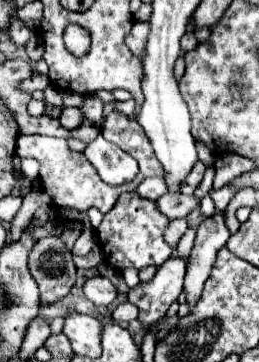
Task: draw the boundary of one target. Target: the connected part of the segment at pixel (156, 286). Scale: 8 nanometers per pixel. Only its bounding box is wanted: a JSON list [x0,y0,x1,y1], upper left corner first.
[128,256,186,328]

